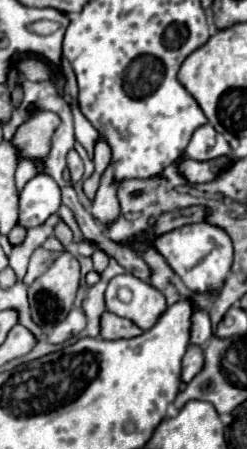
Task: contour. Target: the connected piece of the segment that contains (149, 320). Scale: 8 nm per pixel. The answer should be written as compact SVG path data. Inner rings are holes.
M131 274L115 276L109 282L105 290L105 304L109 312L129 318L141 330L155 326L159 316L167 310L165 296L151 284Z

